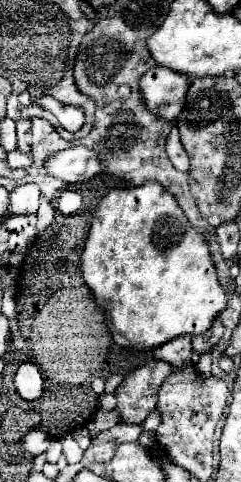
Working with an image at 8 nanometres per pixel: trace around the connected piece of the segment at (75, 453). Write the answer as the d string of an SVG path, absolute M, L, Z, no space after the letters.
M71 434L63 436L59 442L63 446L63 456L67 458L67 464L75 464L75 462L79 462L83 458L83 450L79 448L79 444L73 440Z

